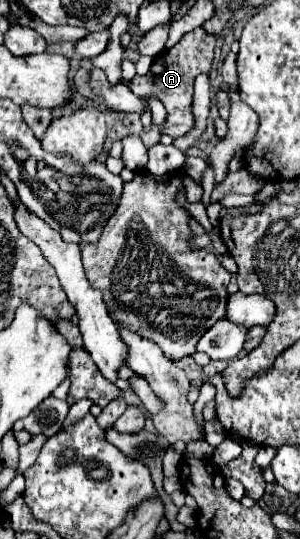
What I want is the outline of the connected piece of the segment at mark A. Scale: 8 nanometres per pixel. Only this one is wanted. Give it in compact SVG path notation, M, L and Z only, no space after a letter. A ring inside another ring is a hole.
M195 29L187 35L183 35L183 55L167 55L157 57L151 65L151 75L145 77L135 77L129 87L137 97L145 95L155 95L157 99L163 101L169 117L169 135L171 137L181 137L193 127L193 117L191 117L191 101L193 101L193 81L195 75L209 71L213 63L213 49L215 49L215 37L205 33L203 29Z

